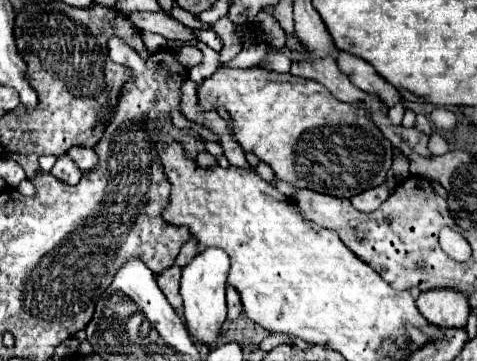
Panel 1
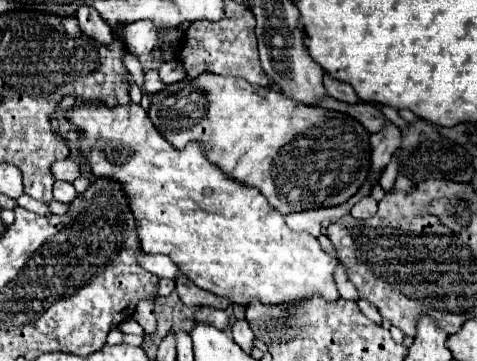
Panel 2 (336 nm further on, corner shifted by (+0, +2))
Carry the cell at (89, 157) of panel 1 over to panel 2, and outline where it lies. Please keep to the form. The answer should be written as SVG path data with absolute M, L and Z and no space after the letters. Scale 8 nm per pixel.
M68 157L68 159L64 159L64 161L56 161L56 163L52 165L52 175L54 175L54 179L58 179L58 181L68 181L68 183L72 183L72 181L80 175L80 161L76 161L76 159L72 159L72 157Z

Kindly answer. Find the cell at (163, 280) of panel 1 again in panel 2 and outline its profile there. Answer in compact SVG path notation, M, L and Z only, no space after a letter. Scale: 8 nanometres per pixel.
M184 275L176 279L176 291L180 295L180 299L184 301L184 305L188 307L214 307L214 309L228 309L228 305L232 305L226 297L214 295L210 291L198 289L192 281L188 281Z

